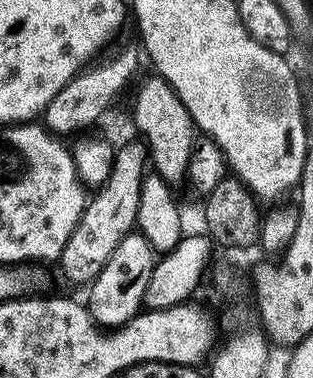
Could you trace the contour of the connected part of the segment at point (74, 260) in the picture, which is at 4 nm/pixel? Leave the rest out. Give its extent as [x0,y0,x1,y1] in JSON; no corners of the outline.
[56,141,148,287]

